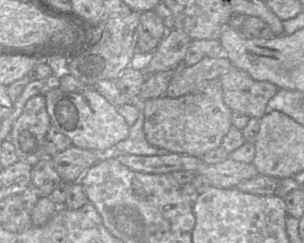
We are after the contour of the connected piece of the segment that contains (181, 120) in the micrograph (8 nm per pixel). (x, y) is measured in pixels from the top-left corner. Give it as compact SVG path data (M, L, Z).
M219 78L209 80L192 92L178 98L166 95L146 100L143 131L149 144L171 153L202 157L221 145L232 126L232 110L224 103Z

